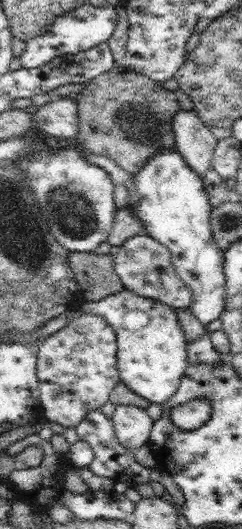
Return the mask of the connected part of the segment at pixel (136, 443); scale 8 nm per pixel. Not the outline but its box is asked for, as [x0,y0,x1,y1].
[111,405,153,449]

